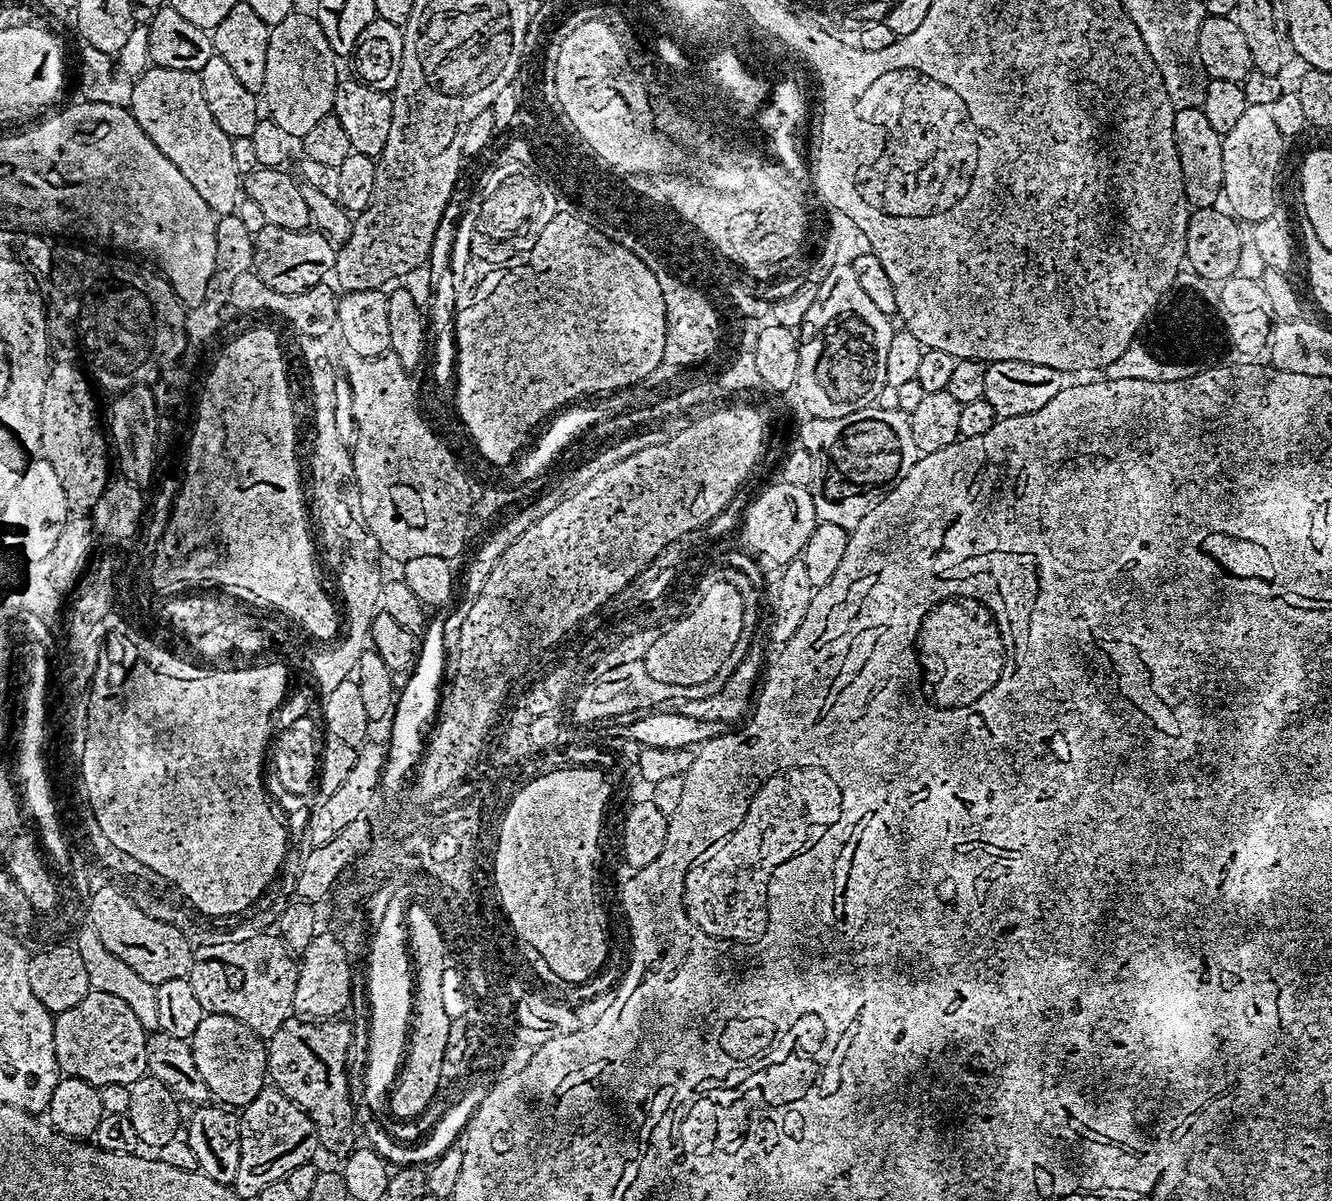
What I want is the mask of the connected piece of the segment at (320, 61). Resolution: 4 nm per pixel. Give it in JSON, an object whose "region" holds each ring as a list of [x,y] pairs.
{"region":[[[293,10],[289,16],[282,18],[282,22],[271,25],[266,46],[266,82],[262,93],[267,115],[274,122],[278,122],[278,126],[282,126],[286,134],[294,138],[304,137],[313,126],[322,122],[322,118],[330,115],[338,83],[338,75],[336,76],[338,57],[330,50],[330,42],[326,42],[322,26],[316,21],[315,15],[308,13],[307,16],[300,11]]]}

